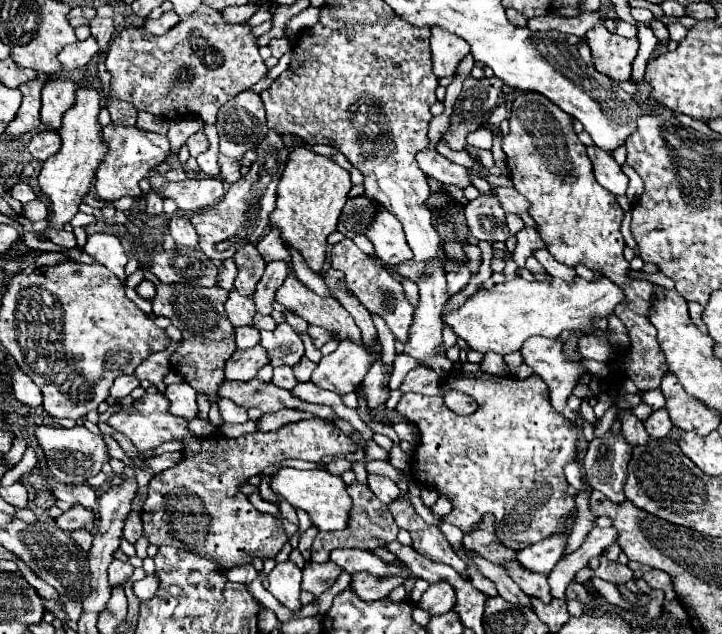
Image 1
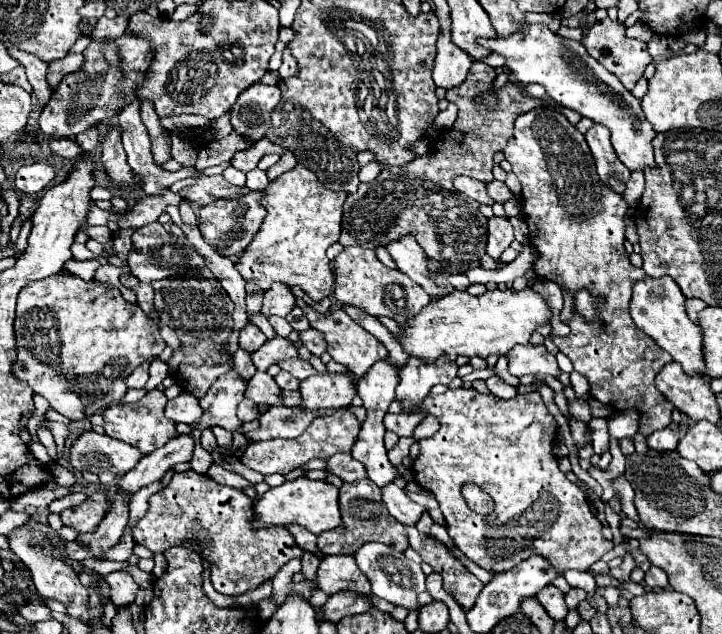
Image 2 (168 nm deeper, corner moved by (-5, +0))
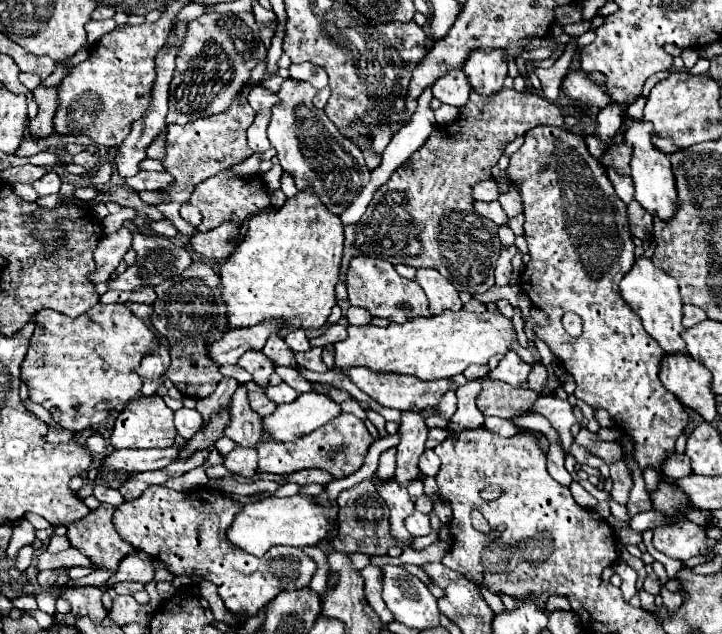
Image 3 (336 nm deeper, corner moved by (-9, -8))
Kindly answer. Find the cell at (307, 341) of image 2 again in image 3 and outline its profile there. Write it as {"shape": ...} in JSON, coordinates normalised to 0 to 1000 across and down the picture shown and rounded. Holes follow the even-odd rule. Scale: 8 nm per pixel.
{"shape":[[[432,549],[427,555],[410,555],[410,574],[435,584],[435,587],[452,587],[452,574],[446,571],[446,549]]]}

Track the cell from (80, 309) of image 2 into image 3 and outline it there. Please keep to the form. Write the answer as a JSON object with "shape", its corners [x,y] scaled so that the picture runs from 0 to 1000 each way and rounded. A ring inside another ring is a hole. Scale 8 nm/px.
{"shape":[[[136,479],[119,495],[108,498],[108,505],[91,502],[89,495],[75,495],[75,489],[58,489],[58,495],[50,502],[50,521],[30,571],[30,603],[36,603],[42,612],[42,631],[61,640],[78,669],[97,681],[114,681],[141,669],[152,647],[166,637],[177,637],[191,625],[197,596],[188,590],[188,580],[208,549],[216,549],[213,527],[199,508],[194,508],[194,502],[183,498],[172,479]]]}

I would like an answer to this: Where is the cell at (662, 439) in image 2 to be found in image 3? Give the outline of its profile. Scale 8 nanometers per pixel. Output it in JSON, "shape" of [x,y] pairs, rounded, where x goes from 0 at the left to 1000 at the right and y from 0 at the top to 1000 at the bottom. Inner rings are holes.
{"shape":[[[931,716],[928,726],[920,729],[920,748],[931,757],[939,757],[939,754],[947,754],[947,751],[956,751],[958,748],[958,738],[956,738],[956,722],[950,716]]]}

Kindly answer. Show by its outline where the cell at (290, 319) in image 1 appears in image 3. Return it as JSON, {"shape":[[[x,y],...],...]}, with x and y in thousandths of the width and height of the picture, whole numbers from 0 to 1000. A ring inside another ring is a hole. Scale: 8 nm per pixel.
{"shape":[[[483,628],[471,639],[474,650],[488,651],[501,664],[506,664],[508,661],[507,650],[500,644],[493,629]]]}

